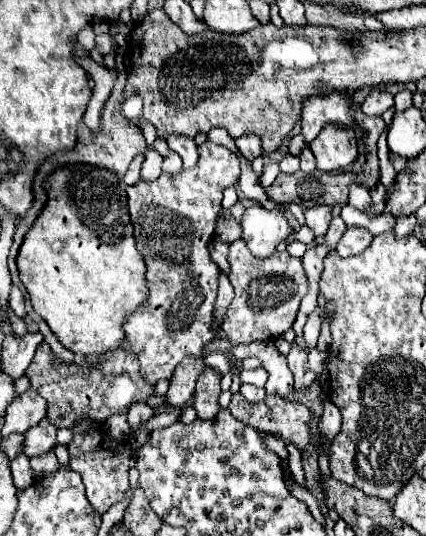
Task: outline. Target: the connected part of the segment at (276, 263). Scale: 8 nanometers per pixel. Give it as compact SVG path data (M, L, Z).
M242 239L230 243L230 273L228 279L234 287L234 299L228 305L222 329L232 345L252 341L272 341L288 331L296 319L300 301L308 291L302 259L290 253L274 253L270 259L258 259L250 253Z

